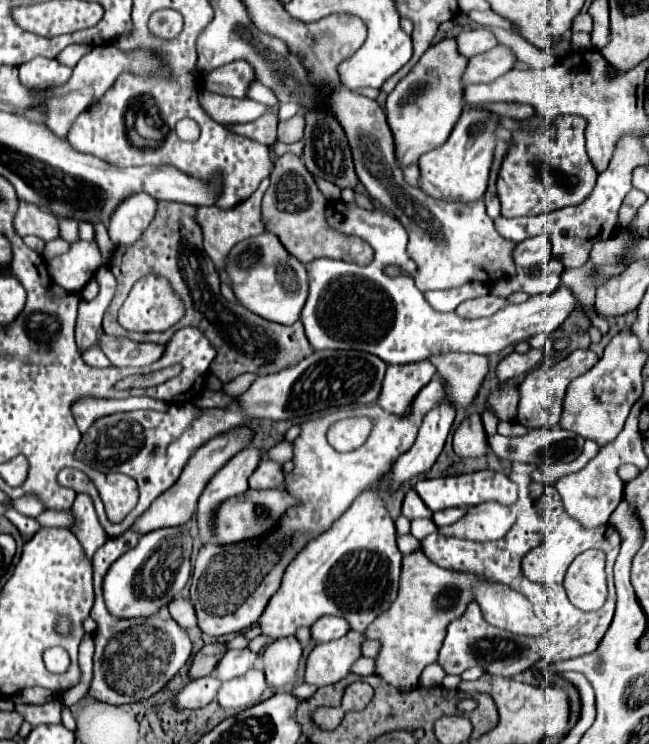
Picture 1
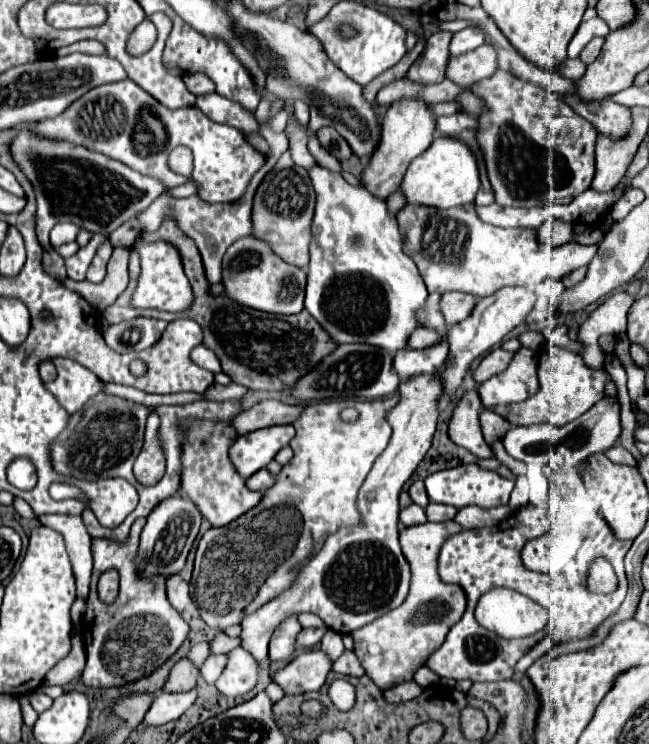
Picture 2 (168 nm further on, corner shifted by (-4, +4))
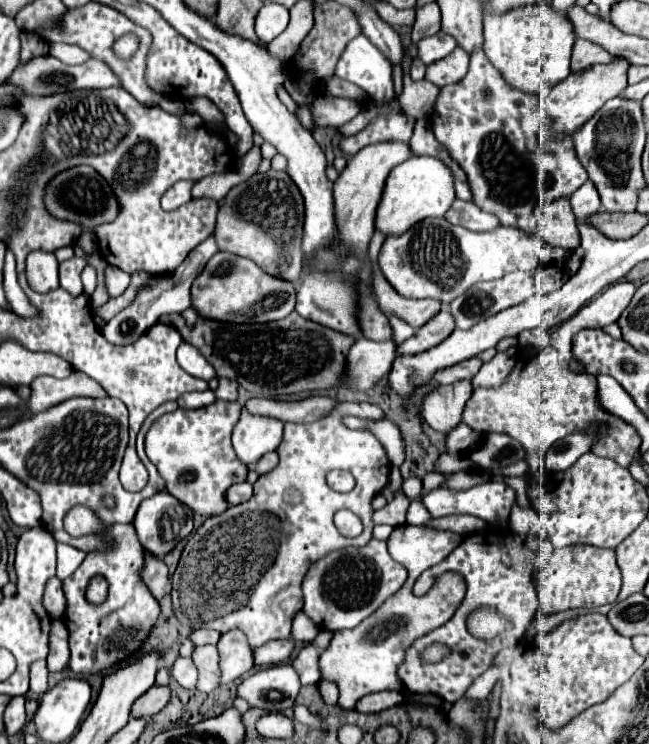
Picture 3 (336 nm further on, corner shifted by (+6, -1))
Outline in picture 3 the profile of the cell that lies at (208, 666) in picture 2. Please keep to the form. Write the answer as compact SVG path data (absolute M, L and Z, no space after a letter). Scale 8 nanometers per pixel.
M178 657L170 669L170 675L178 681L180 687L184 689L194 689L198 671L194 671L194 663L190 657Z

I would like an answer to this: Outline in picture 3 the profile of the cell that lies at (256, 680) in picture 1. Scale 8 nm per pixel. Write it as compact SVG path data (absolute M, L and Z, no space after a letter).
M196 645L192 651L192 661L198 669L196 689L204 693L218 689L218 649L216 645Z

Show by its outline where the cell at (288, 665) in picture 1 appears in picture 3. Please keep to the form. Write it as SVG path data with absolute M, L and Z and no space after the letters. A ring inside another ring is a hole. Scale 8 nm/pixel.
M338 403L338 407L330 415L314 423L286 423L284 439L278 447L280 461L272 471L258 477L258 481L254 483L252 499L242 505L228 507L218 517L208 517L204 525L186 541L174 583L174 589L178 591L180 599L182 615L178 619L182 625L188 625L192 629L216 629L220 633L240 629L252 647L260 647L270 639L290 639L292 619L304 603L300 583L308 567L336 549L364 547L372 539L374 509L370 501L386 487L390 475L390 461L386 457L384 447L370 431L352 431L344 427L344 415L358 415L362 419L384 417L382 409L372 403ZM328 469L350 471L356 479L356 487L348 493L338 493L330 489L326 483ZM340 509L350 509L362 519L362 535L358 535L356 539L348 539L338 533L334 525L334 513Z

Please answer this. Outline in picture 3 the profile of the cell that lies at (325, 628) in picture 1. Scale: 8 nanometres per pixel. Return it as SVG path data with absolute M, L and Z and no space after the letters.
M268 641L262 647L252 649L256 667L278 665L278 663L286 661L290 657L290 653L292 653L292 641Z

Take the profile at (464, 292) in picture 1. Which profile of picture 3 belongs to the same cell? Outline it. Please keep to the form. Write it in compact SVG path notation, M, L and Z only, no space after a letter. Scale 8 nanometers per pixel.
M390 319L390 327L392 327L392 339L396 345L404 343L406 339L410 339L414 335L414 329L408 323L402 323L400 319Z

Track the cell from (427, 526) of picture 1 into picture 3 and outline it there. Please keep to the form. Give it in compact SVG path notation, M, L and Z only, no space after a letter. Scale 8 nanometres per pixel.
M402 491L394 493L394 499L380 511L374 511L374 523L386 523L386 525L402 525L406 523L406 507L410 505L410 499L406 495L402 495Z

